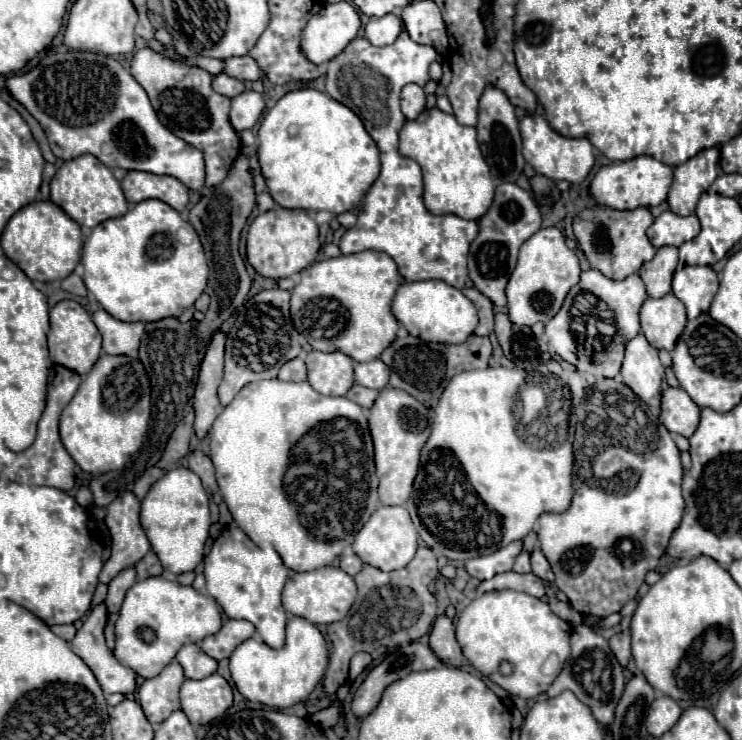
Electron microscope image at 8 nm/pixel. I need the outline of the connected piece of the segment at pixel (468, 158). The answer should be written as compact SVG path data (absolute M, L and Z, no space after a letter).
M439 107L425 109L417 119L405 121L399 131L399 151L419 163L425 183L425 207L435 215L453 213L477 221L493 203L495 185L481 155L475 127L459 125L453 115L443 113Z

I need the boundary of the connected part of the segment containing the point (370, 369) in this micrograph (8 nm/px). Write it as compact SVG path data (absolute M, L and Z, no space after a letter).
M381 359L355 365L355 383L369 389L385 389L389 383L389 367Z

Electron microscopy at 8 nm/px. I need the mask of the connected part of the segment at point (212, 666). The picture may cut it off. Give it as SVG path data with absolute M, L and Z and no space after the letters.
M199 645L181 647L181 651L177 653L175 659L181 663L187 679L203 679L217 671L217 661L211 659L209 655L205 655Z

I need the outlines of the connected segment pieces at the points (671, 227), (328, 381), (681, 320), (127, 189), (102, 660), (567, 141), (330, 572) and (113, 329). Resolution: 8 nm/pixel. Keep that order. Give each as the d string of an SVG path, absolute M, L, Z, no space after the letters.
M673 211L661 213L653 221L653 225L647 229L647 237L651 239L655 249L659 249L663 245L679 247L685 241L693 239L697 233L699 233L699 219L697 219L697 215L681 217L681 215L673 213Z
M311 351L305 359L307 379L321 395L345 395L353 387L355 361L341 351Z
M667 293L659 299L647 297L639 311L639 317L641 331L647 337L647 341L657 349L667 351L675 347L675 341L687 323L685 305L673 293Z
M129 171L121 181L123 193L131 205L145 199L159 199L173 209L183 211L189 201L189 189L175 177L153 175L145 171Z
M99 603L91 609L91 615L87 617L87 621L83 623L83 627L77 631L77 635L73 637L71 641L71 649L75 655L79 655L87 667L93 671L93 675L97 677L99 685L103 687L105 693L133 693L135 691L135 671L129 669L129 667L123 667L109 651L107 651L107 645L105 645L105 637L103 637L103 629L105 629L105 623L107 623L107 607L105 603Z
M527 115L519 121L519 129L521 129L521 139L523 139L523 157L527 163L533 165L535 173L545 175L553 181L569 181L569 183L583 183L587 179L587 175L591 173L593 165L595 165L595 157L593 157L593 145L589 143L589 139L579 137L579 139L571 139L571 137L563 137L557 131L553 131L549 127L549 123L545 121L545 117L541 115Z
M327 565L307 573L293 573L283 589L283 607L287 613L305 617L311 623L321 625L321 623L341 621L349 613L355 597L357 597L357 587L353 577L339 567Z
M105 309L93 313L93 323L103 335L103 351L109 355L137 355L143 323L125 323L113 319Z

